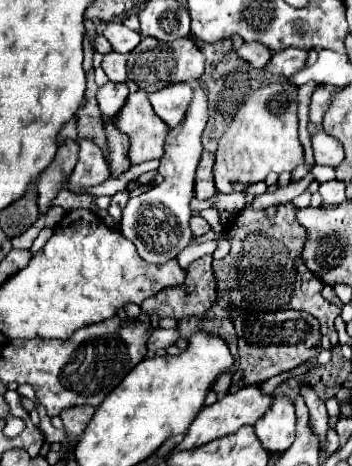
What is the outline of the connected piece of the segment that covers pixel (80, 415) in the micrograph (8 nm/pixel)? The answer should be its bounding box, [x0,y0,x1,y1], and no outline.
[61,405,95,435]

